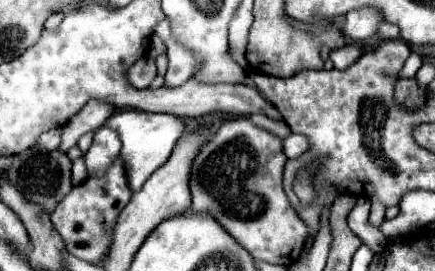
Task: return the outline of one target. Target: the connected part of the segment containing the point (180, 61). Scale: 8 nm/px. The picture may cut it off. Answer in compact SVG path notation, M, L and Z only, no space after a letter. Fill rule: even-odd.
M162 21L158 27L156 27L156 35L160 35L164 39L164 43L168 45L168 59L170 59L170 65L168 65L168 73L164 77L164 87L178 87L182 83L186 83L194 71L196 71L196 61L192 59L194 55L180 47L172 35L170 35L170 25L168 21Z

